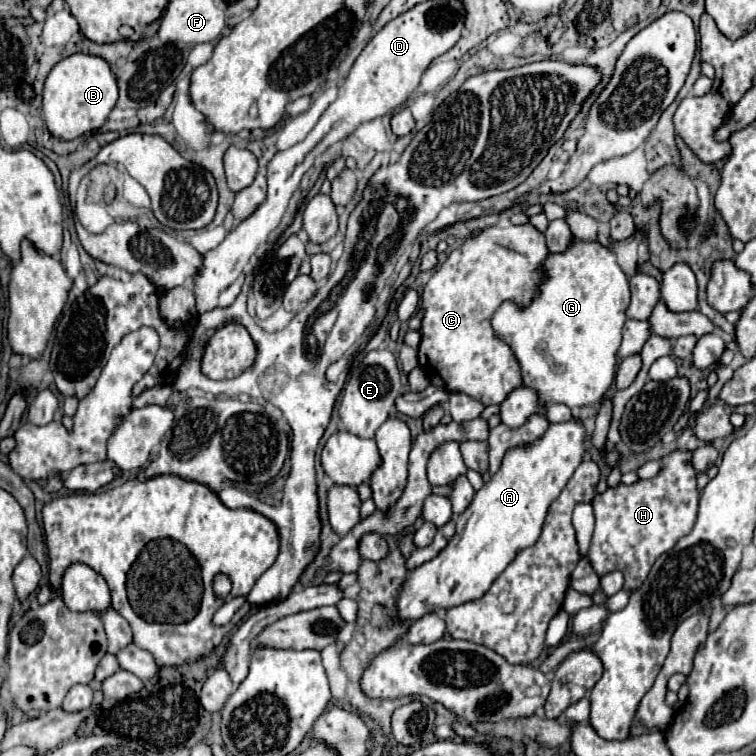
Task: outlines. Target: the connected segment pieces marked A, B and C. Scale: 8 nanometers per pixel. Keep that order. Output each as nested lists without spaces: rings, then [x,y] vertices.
[[[573,419],[551,425],[541,439],[527,447],[511,449],[497,475],[475,493],[467,511],[457,515],[457,533],[449,545],[435,559],[409,573],[395,601],[397,619],[401,623],[417,621],[435,609],[449,609],[481,599],[513,557],[517,557],[521,549],[535,545],[539,539],[549,505],[559,497],[561,489],[581,463],[585,437],[585,427],[579,419]]]
[[[77,53],[59,61],[51,69],[45,81],[41,109],[45,125],[51,131],[51,135],[61,141],[71,141],[85,133],[101,129],[115,103],[117,103],[117,83],[109,65],[101,57]]]
[[[511,225],[511,227],[489,227],[483,229],[479,237],[469,237],[461,247],[453,249],[447,261],[433,273],[429,283],[421,295],[421,345],[419,345],[419,367],[427,375],[427,379],[445,391],[465,393],[483,405],[493,405],[505,401],[505,397],[523,385],[521,371],[513,351],[505,341],[501,341],[491,327],[491,317],[499,309],[501,303],[513,301],[523,307],[537,297],[541,281],[545,275],[541,273],[543,261],[549,255],[545,245],[545,235],[529,225]]]

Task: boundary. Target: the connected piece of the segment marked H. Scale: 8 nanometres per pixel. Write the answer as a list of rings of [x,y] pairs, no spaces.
[[[673,451],[663,457],[663,471],[653,479],[641,479],[635,485],[621,483],[597,495],[593,499],[595,531],[587,555],[595,573],[603,577],[611,571],[621,571],[625,575],[625,591],[641,587],[655,559],[693,529],[697,503],[699,491],[691,451]]]

